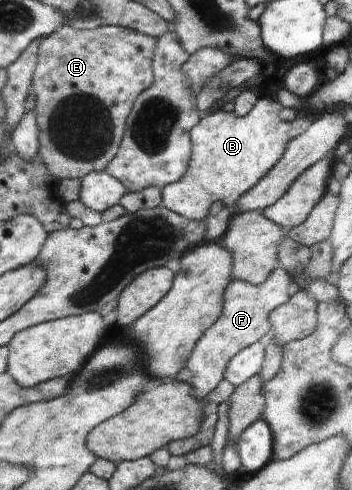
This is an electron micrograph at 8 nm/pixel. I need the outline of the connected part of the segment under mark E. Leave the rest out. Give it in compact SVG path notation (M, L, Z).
M68 24L42 38L40 41L37 69L33 73L34 95L39 127L38 155L46 164L52 177L76 178L101 172L118 153L124 123L130 115L134 100L154 82L152 69L156 55L157 39L122 26L100 26L93 30L78 30Z

